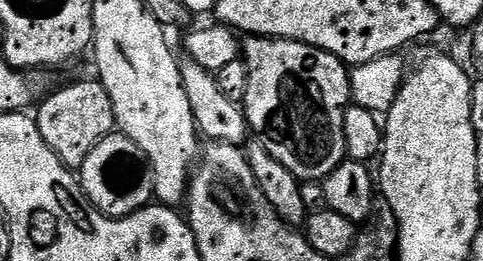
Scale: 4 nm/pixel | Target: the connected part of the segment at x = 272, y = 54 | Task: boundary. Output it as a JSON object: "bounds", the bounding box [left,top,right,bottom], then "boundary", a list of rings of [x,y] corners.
{"bounds":[243,36,351,182],"boundary":[[[249,36],[243,44],[243,59],[249,78],[245,95],[245,117],[252,135],[295,178],[302,182],[324,182],[347,159],[345,154],[345,109],[351,104],[351,72],[347,65],[321,48],[294,40],[275,40],[268,36]]]}

